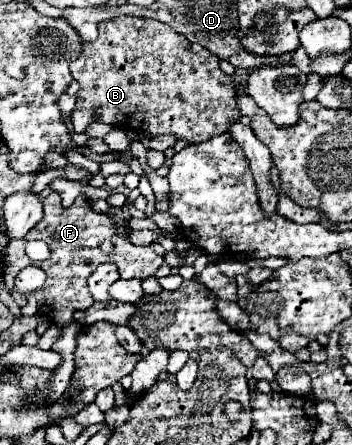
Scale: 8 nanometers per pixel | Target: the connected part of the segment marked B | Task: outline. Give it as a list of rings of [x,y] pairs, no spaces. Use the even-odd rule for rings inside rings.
[[[117,16],[99,24],[99,38],[91,44],[83,42],[79,60],[71,62],[71,76],[81,84],[73,110],[73,130],[83,134],[91,122],[107,122],[125,130],[143,130],[153,136],[173,134],[177,138],[199,144],[211,136],[227,132],[231,120],[239,118],[235,106],[233,78],[223,74],[219,58],[199,44],[191,44],[185,36],[173,32],[169,24],[151,18]]]

